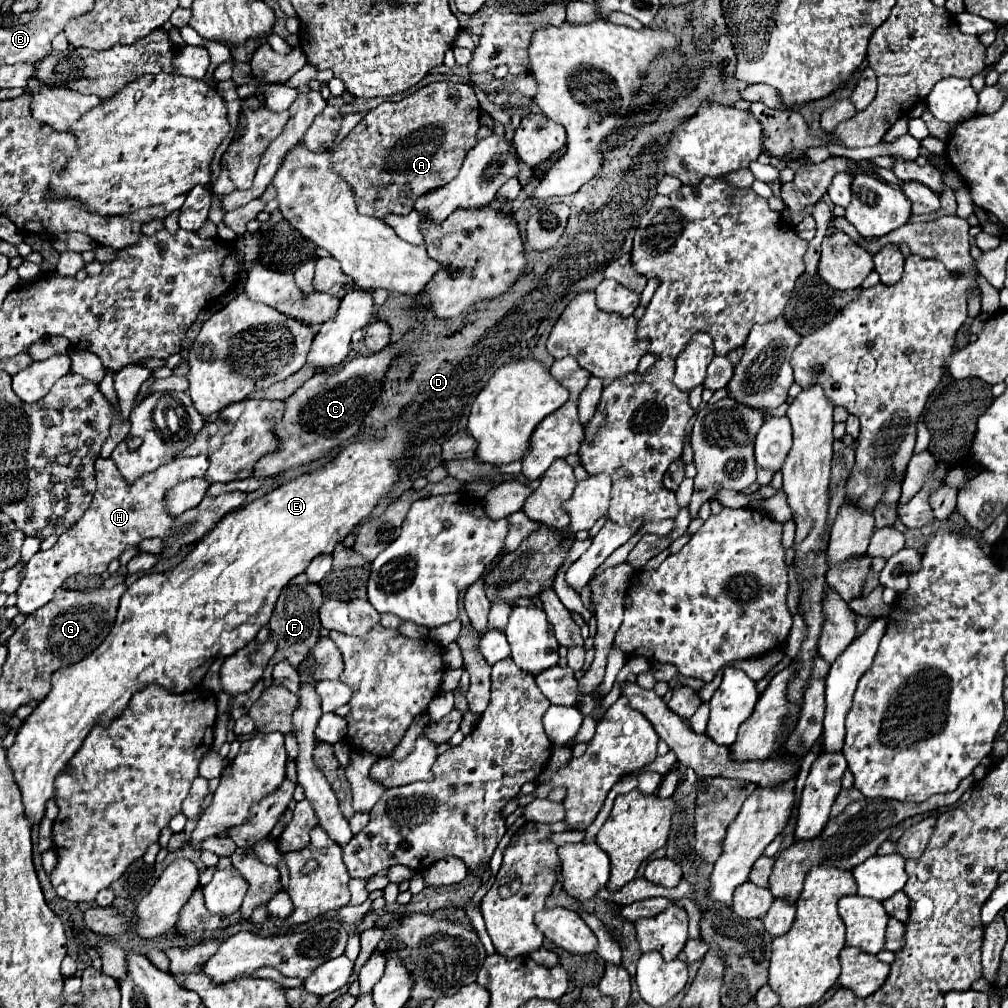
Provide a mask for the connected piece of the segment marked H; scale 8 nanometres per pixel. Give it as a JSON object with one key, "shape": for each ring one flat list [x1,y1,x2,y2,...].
{"shape":[[207,456,175,458,169,464,141,476,135,484,127,484,111,458,97,458,95,476,97,492,95,500,81,516,81,520,63,536,57,544,45,552,37,552,21,572,21,584,17,588,17,608,21,614,33,614,47,604,55,590,73,574,103,574,111,560,115,560,127,544,139,544,145,538,165,538,171,534,175,518,167,512,167,500,163,498,173,486,191,478,203,478,207,472]]}

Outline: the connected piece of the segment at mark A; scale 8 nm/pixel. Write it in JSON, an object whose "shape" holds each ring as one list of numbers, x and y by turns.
{"shape":[[433,82,401,102,383,102,369,110,331,154,331,164,353,186,359,212,373,218,409,214,419,196,457,176,465,154,477,142,477,130,479,102,473,86]]}

